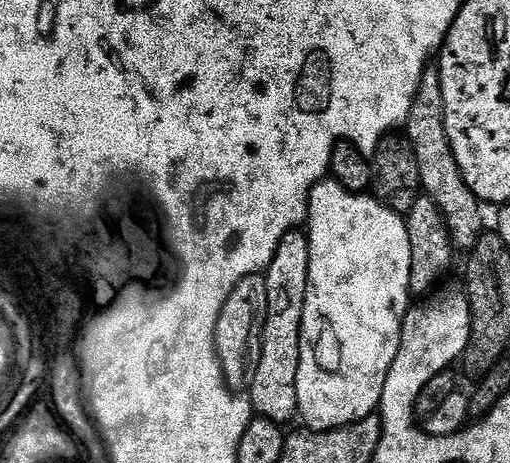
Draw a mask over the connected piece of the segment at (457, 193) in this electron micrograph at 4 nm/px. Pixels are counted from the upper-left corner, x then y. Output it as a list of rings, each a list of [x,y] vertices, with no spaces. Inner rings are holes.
[[[414,106],[412,110],[412,121],[408,123],[407,129],[411,135],[413,148],[417,153],[420,164],[421,185],[424,193],[432,197],[433,201],[440,207],[442,214],[449,224],[449,230],[453,233],[453,241],[458,247],[476,247],[479,235],[482,233],[481,218],[477,215],[479,200],[471,192],[461,174],[459,164],[453,155],[452,146],[447,146],[445,141],[449,136],[443,136],[445,124],[439,124],[437,116],[433,112],[439,112],[443,106]]]

